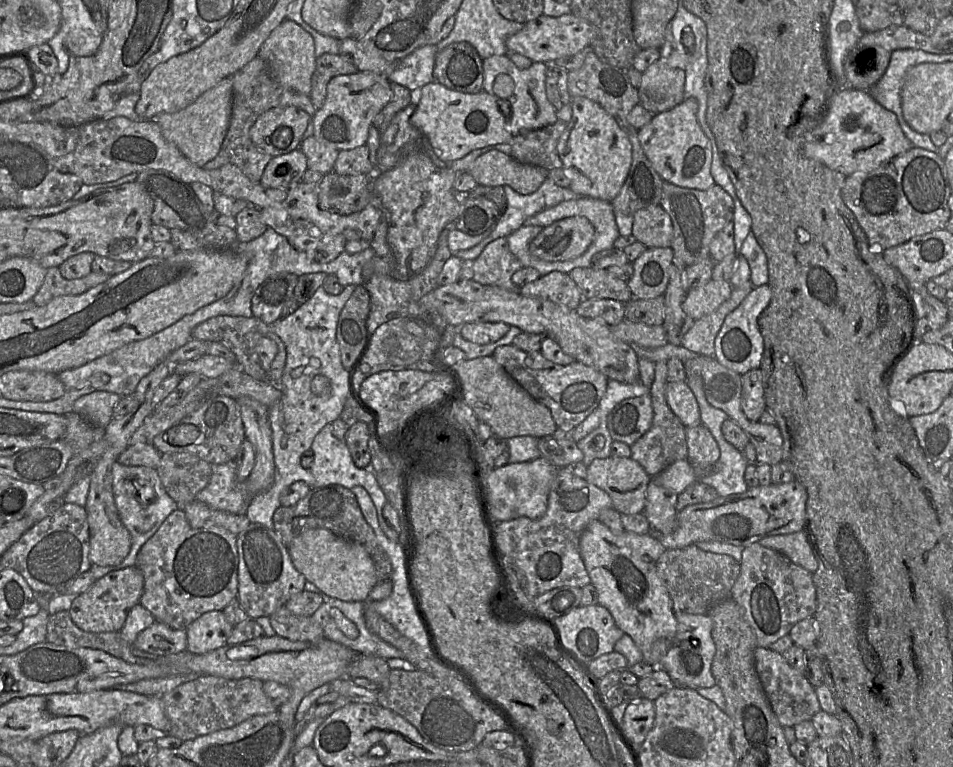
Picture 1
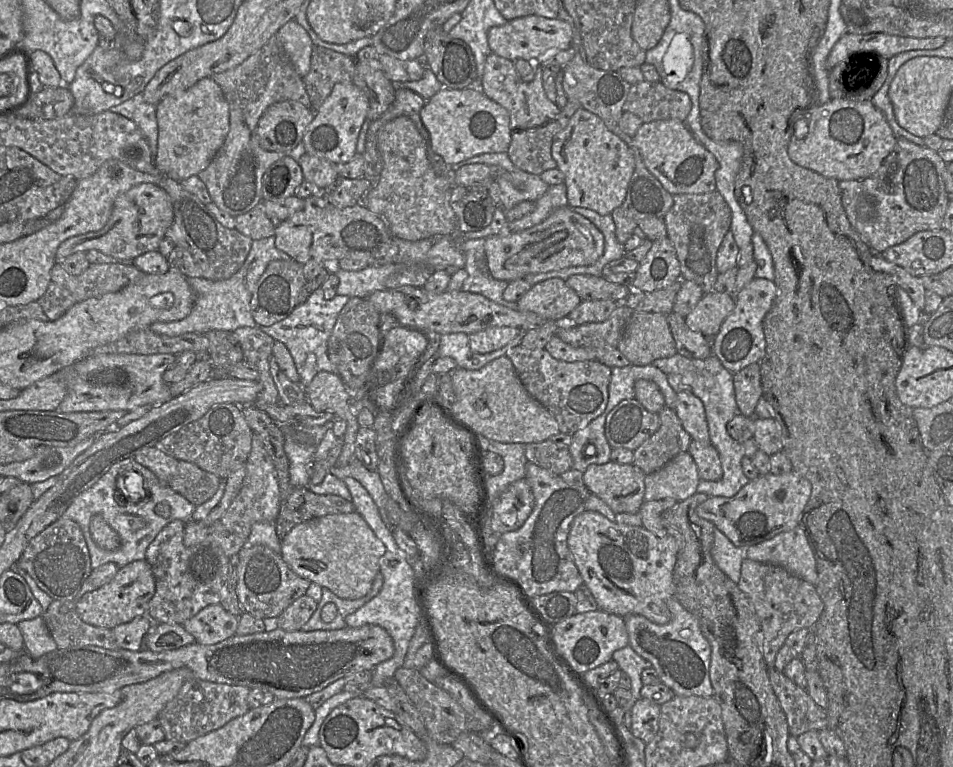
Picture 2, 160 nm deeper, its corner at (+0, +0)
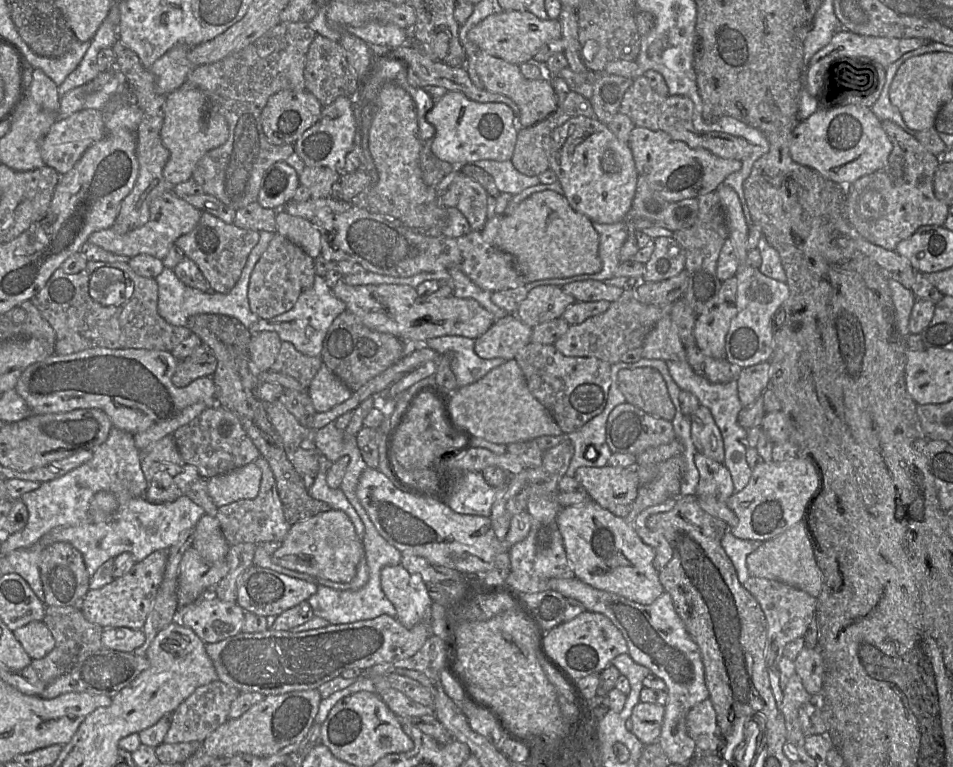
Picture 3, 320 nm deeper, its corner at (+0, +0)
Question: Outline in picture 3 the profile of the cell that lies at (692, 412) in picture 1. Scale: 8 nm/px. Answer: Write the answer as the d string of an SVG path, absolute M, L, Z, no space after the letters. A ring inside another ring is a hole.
M700 405L689 417L691 437L698 453L717 462L724 462L724 443L711 411Z

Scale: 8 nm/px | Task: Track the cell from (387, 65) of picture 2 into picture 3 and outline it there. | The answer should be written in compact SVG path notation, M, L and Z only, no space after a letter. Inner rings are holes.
M410 44L392 48L390 51L385 51L384 53L397 55L406 62L407 79L408 82L413 86L420 88L440 86L445 88L447 92L461 92L469 99L479 103L505 103L513 110L516 118L519 117L520 109L513 100L503 94L493 93L486 90L485 88L476 87L471 81L465 68L448 66L439 60L430 58L425 53L419 51L413 46L410 46Z

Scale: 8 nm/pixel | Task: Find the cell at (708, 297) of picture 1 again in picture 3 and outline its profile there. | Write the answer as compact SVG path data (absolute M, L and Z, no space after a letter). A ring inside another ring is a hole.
M722 304L697 316L694 326L695 344L704 354L717 359L725 357L726 335L736 313L735 304Z

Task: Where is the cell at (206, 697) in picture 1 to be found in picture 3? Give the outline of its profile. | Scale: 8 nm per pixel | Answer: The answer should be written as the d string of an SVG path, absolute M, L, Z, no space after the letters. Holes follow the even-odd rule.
M216 680L202 685L188 696L173 712L171 726L163 743L203 742L212 732L229 719L230 705L240 692Z

